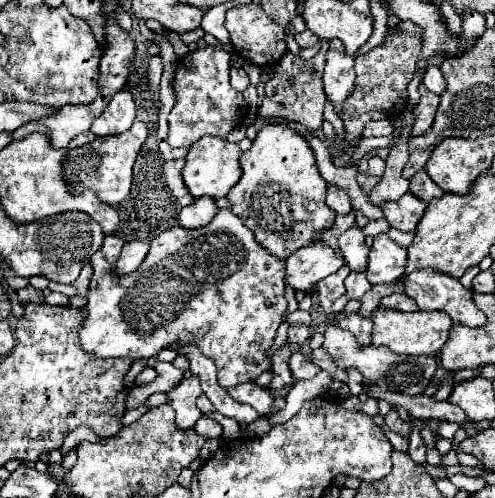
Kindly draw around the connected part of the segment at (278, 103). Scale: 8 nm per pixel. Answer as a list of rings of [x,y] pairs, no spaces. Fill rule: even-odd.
[[[323,41],[319,53],[313,59],[301,59],[299,55],[287,53],[275,63],[277,75],[265,83],[265,97],[259,107],[259,117],[265,121],[273,119],[285,119],[293,123],[301,123],[307,131],[319,131],[323,125],[323,107],[325,107],[325,91],[323,91],[323,65],[325,65],[325,55],[327,55],[329,43]],[[287,79],[295,79],[295,87],[289,87]]]

